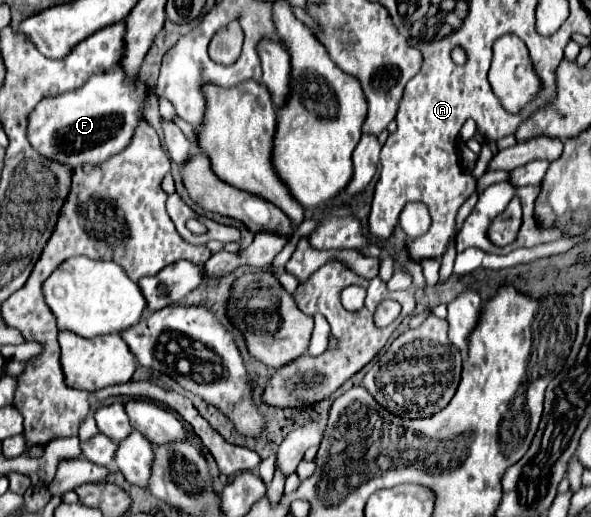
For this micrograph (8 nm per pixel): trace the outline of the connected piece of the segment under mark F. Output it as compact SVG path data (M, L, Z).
M121 69L93 75L75 93L43 99L29 117L27 141L43 157L61 165L99 165L111 155L123 151L137 127L139 111L143 111L145 89L139 79L125 83Z

